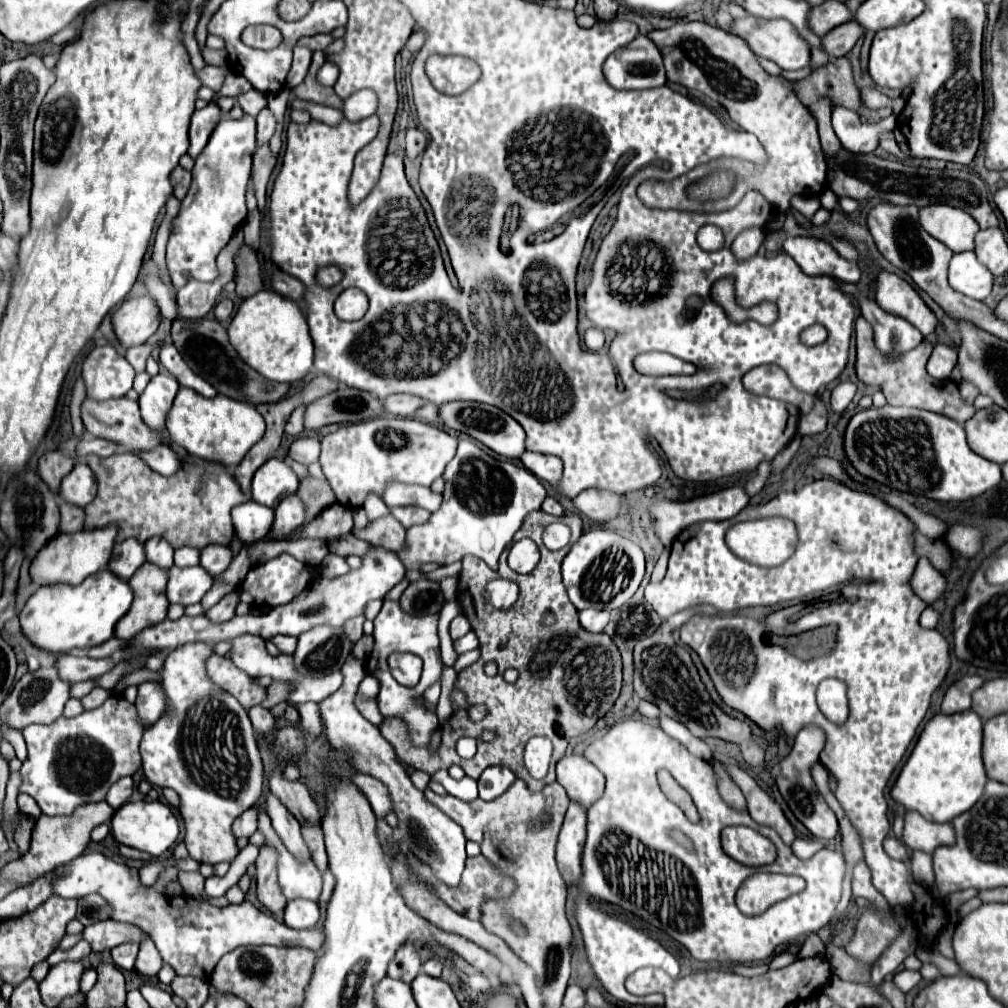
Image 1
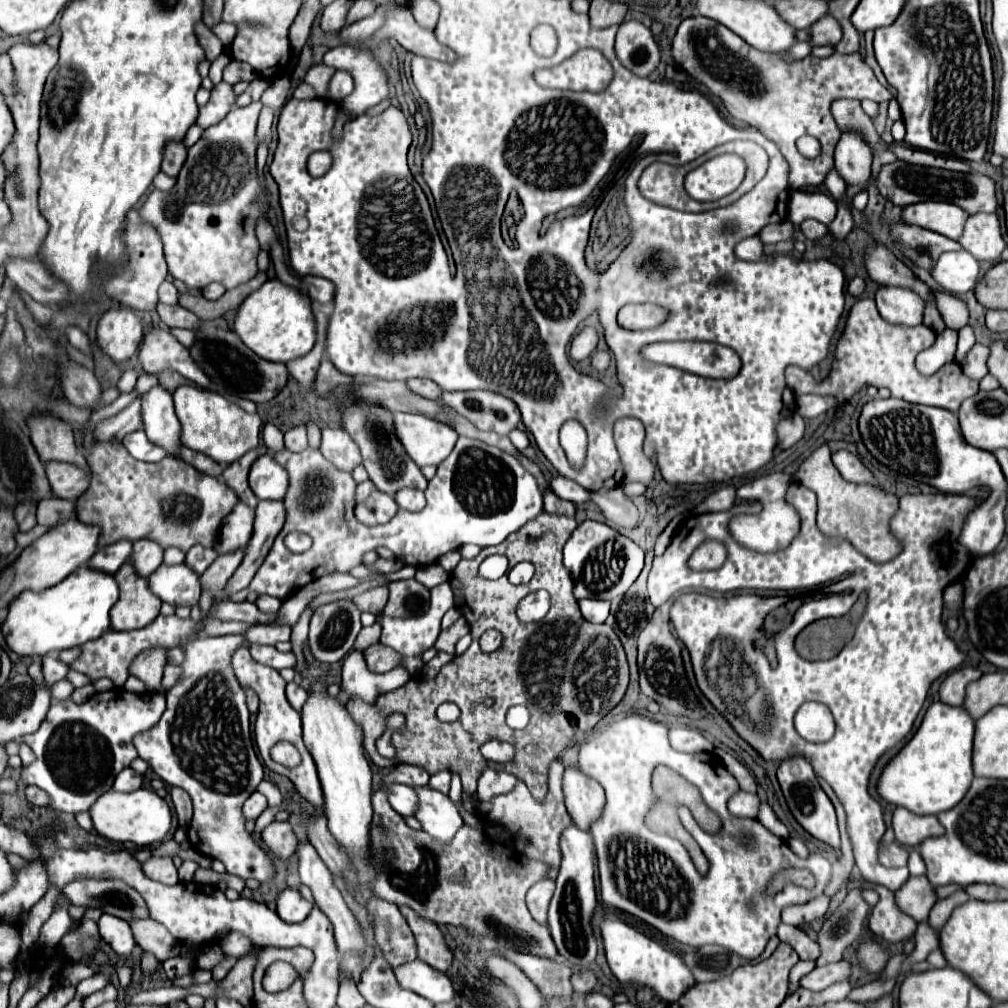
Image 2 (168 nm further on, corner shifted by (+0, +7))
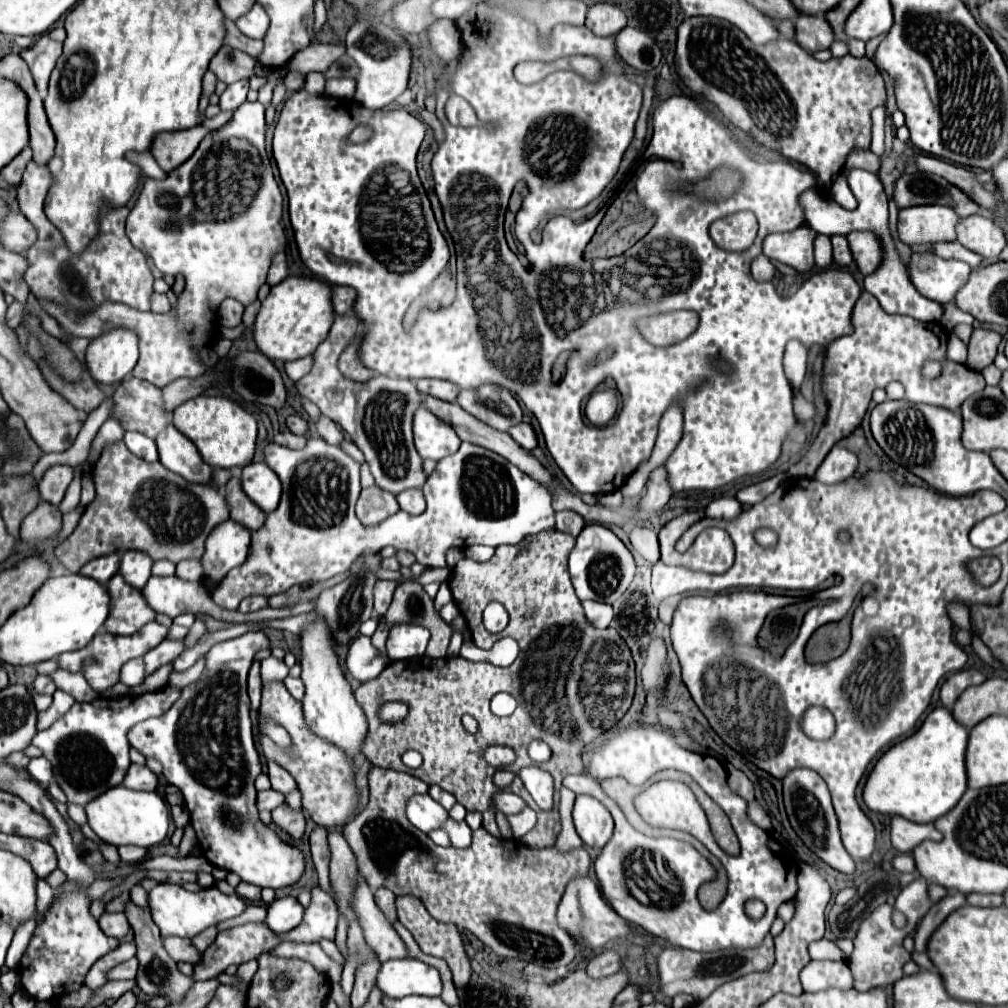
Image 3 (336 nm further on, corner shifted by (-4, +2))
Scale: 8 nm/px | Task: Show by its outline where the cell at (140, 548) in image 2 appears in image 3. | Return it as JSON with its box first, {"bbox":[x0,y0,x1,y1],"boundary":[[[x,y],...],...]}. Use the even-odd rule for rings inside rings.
{"bbox":[119,551,153,589],"boundary":[[[127,551],[121,555],[119,575],[123,575],[123,579],[127,579],[127,583],[131,583],[131,587],[143,589],[143,585],[151,577],[151,565],[153,565],[153,561],[149,555],[139,553],[139,551]]]}

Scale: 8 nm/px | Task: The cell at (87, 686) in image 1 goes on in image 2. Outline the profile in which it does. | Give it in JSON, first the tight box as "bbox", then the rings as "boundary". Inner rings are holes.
{"bbox":[51,680,73,700],"boundary":[[[69,680],[55,682],[51,690],[53,690],[53,698],[55,698],[55,700],[65,700],[67,696],[71,696],[71,692],[73,692],[73,684],[71,684]]]}

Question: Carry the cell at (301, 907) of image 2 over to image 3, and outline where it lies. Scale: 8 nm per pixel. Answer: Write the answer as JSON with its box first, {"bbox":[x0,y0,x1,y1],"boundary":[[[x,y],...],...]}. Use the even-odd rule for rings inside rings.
{"bbox":[267,897,303,933],"boundary":[[[283,897],[283,899],[275,899],[271,905],[267,905],[267,927],[271,927],[271,931],[275,933],[285,933],[291,931],[295,925],[299,925],[299,921],[303,919],[303,907],[299,905],[299,901],[295,897]]]}

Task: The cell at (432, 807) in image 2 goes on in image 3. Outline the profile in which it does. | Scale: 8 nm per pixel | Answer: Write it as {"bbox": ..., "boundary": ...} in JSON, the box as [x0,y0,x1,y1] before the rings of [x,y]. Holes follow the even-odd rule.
{"bbox":[445,819,471,847],"boundary":[[[447,819],[445,823],[445,831],[451,835],[451,843],[453,847],[469,847],[471,845],[471,829],[467,827],[465,821],[455,823],[453,819]]]}

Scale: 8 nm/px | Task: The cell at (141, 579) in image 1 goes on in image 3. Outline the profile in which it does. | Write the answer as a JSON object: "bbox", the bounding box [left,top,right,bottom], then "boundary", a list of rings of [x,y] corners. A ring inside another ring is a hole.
{"bbox":[105,573,155,635],"boundary":[[[119,573],[107,583],[107,593],[111,597],[111,611],[105,631],[131,635],[155,619],[155,611],[147,605],[141,591],[127,585]]]}

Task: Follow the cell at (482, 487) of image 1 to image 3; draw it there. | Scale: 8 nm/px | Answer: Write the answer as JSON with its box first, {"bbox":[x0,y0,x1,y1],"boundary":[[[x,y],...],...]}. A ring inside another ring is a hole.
{"bbox":[211,437,555,609],"boundary":[[[311,437],[301,451],[287,449],[277,443],[269,443],[265,447],[265,463],[277,473],[281,479],[281,501],[275,511],[271,511],[255,533],[251,533],[251,551],[239,567],[233,567],[221,581],[215,591],[211,591],[211,599],[223,609],[237,609],[239,603],[259,591],[275,591],[283,593],[293,585],[325,581],[339,573],[345,573],[347,567],[365,551],[381,551],[387,545],[397,549],[411,551],[419,563],[425,567],[445,567],[445,551],[451,547],[471,547],[471,545],[517,545],[527,535],[537,535],[541,531],[555,527],[555,511],[551,507],[551,493],[539,485],[535,479],[525,475],[519,467],[509,463],[505,457],[463,441],[455,455],[443,457],[435,471],[427,477],[423,491],[427,499],[427,511],[421,515],[407,515],[399,511],[377,527],[363,527],[355,517],[355,501],[359,497],[359,463],[351,459],[345,451],[325,443],[321,437]]]}

